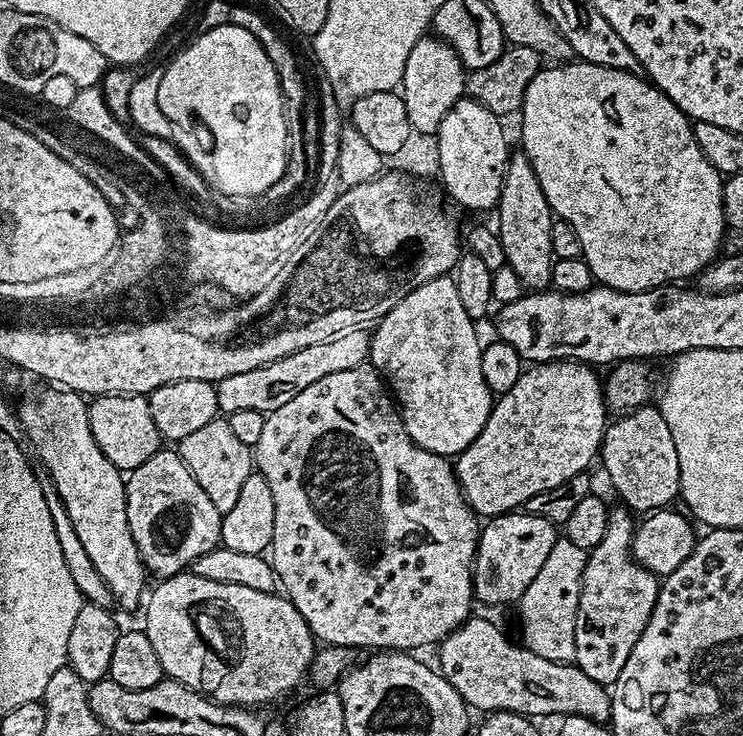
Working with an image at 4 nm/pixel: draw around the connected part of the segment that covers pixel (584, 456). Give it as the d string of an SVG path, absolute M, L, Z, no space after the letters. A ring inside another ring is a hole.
M562 360L536 362L531 366L533 368L525 367L511 390L503 393L497 399L500 400L497 404L495 401L491 405L478 436L455 457L456 480L464 491L464 501L472 507L477 517L502 516L505 512L527 505L524 504L527 500L551 488L562 487L567 480L574 479L592 459L597 459L600 445L605 439L606 404L598 395L598 384L583 372L583 367ZM564 392L568 396L576 396L576 400L564 400Z

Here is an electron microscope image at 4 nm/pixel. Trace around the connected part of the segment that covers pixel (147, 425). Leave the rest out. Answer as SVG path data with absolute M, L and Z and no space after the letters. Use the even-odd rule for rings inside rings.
M121 394L118 396L98 396L88 405L90 430L114 467L121 473L130 474L142 462L146 462L155 452L161 451L162 437L151 416L149 401L140 394Z

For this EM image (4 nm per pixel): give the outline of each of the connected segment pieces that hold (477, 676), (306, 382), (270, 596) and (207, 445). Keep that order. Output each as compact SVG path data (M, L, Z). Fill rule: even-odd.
M473 615L464 621L459 628L453 629L448 636L439 641L440 664L438 671L445 676L458 690L458 694L464 699L469 709L481 708L481 713L490 712L516 712L519 716L537 718L536 716L552 716L557 712L557 717L580 715L588 716L588 688L590 681L586 674L575 662L551 660L542 658L542 654L534 654L527 646L515 644L502 629L496 624L491 624L482 617Z
M329 338L322 343L307 344L302 350L286 358L278 358L254 370L246 370L242 374L234 374L219 381L216 388L219 411L224 414L238 410L258 410L265 414L273 412L278 410L278 406L299 394L301 388L310 386L335 372L347 372L349 367L348 344L344 338Z
M177 574L159 582L161 584L153 592L151 589L147 597L148 613L142 628L158 654L158 662L162 662L167 679L177 680L216 703L229 706L268 704L286 695L303 676L305 679L312 667L314 637L302 614L298 614L296 607L283 595L250 590L250 586L214 582L191 574Z
M215 418L200 430L186 435L178 441L178 451L184 465L194 474L198 486L206 490L210 502L221 514L234 510L234 502L238 502L238 494L246 478L254 470L254 452L249 445L242 443L230 430L227 419Z

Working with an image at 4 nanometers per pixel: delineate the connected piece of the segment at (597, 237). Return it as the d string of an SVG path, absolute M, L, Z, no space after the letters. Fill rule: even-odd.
M564 62L561 64L564 64L561 68L545 67L541 70L539 74L533 78L532 85L524 92L524 102L522 105L524 125L520 128L520 140L524 143L524 148L522 148L523 155L527 156L528 161L534 166L534 174L538 174L538 182L542 186L542 194L546 194L546 202L552 207L553 213L555 213L559 219L565 220L570 226L574 226L574 230L578 234L582 259L590 266L593 277L595 277L603 287L613 288L619 292L644 292L648 288L659 288L661 286L671 285L673 282L680 282L676 280L684 280L687 276L699 277L701 273L717 259L718 253L721 251L726 225L724 223L724 203L722 202L722 190L724 189L722 173L714 166L710 166L710 162L702 154L702 150L696 141L695 131L693 131L691 127L687 128L686 125L680 124L680 120L682 121L680 108L667 94L665 94L665 92L660 91L655 84L649 82L647 79L641 78L639 75L630 72L623 72L622 70L603 68L597 64L585 64L583 62Z

